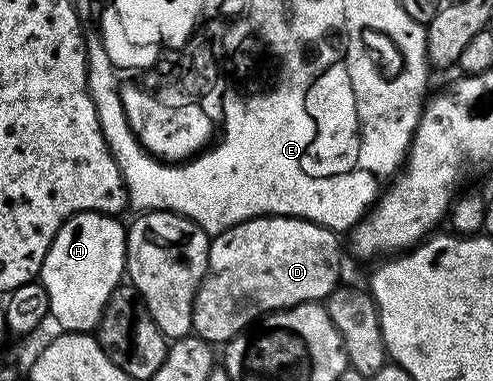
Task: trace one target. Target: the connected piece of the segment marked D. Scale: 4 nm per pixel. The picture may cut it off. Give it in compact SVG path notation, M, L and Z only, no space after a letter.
M266 216L264 218L252 218L246 222L235 224L231 228L227 228L222 234L212 235L209 243L209 263L207 264L207 272L205 279L201 282L201 287L197 289L197 295L193 301L193 329L192 333L198 338L202 338L204 342L210 344L228 344L231 339L242 330L253 325L262 316L274 313L278 310L285 310L288 306L298 306L304 302L321 302L329 297L332 290L337 289L341 278L341 250L343 254L343 242L341 242L336 233L327 228L323 228L314 222L308 222L302 218L283 218L280 216Z

